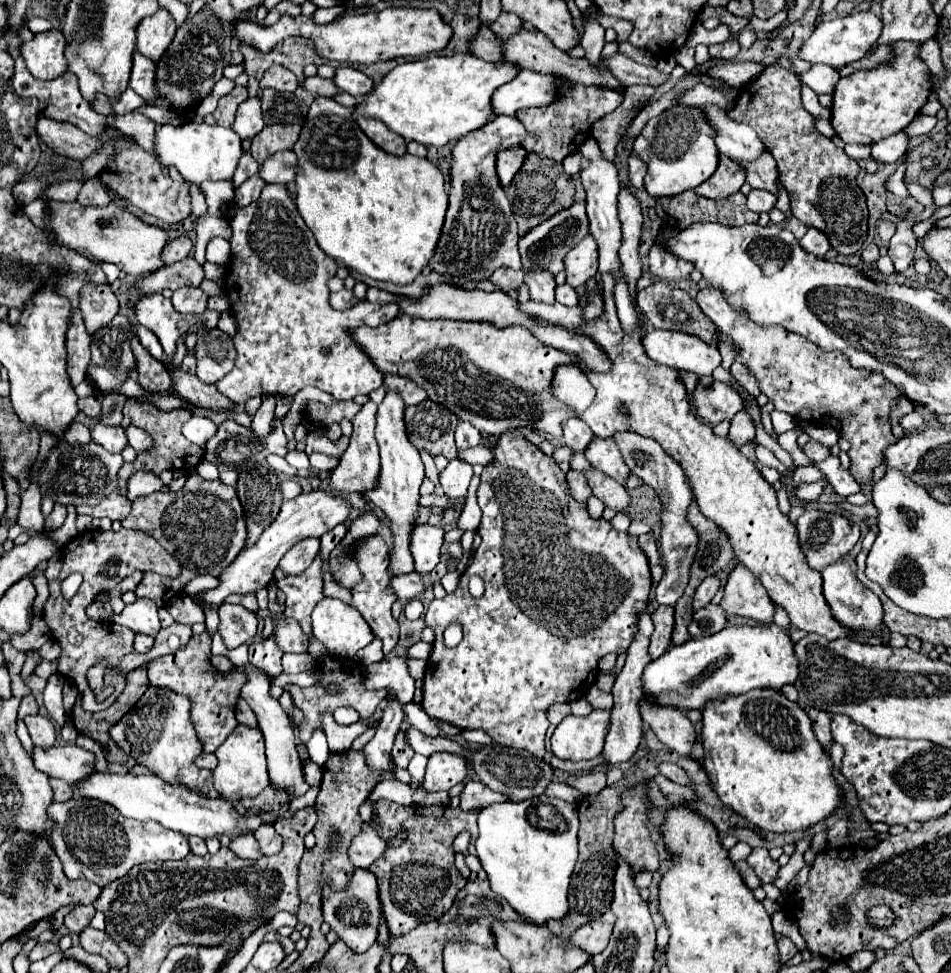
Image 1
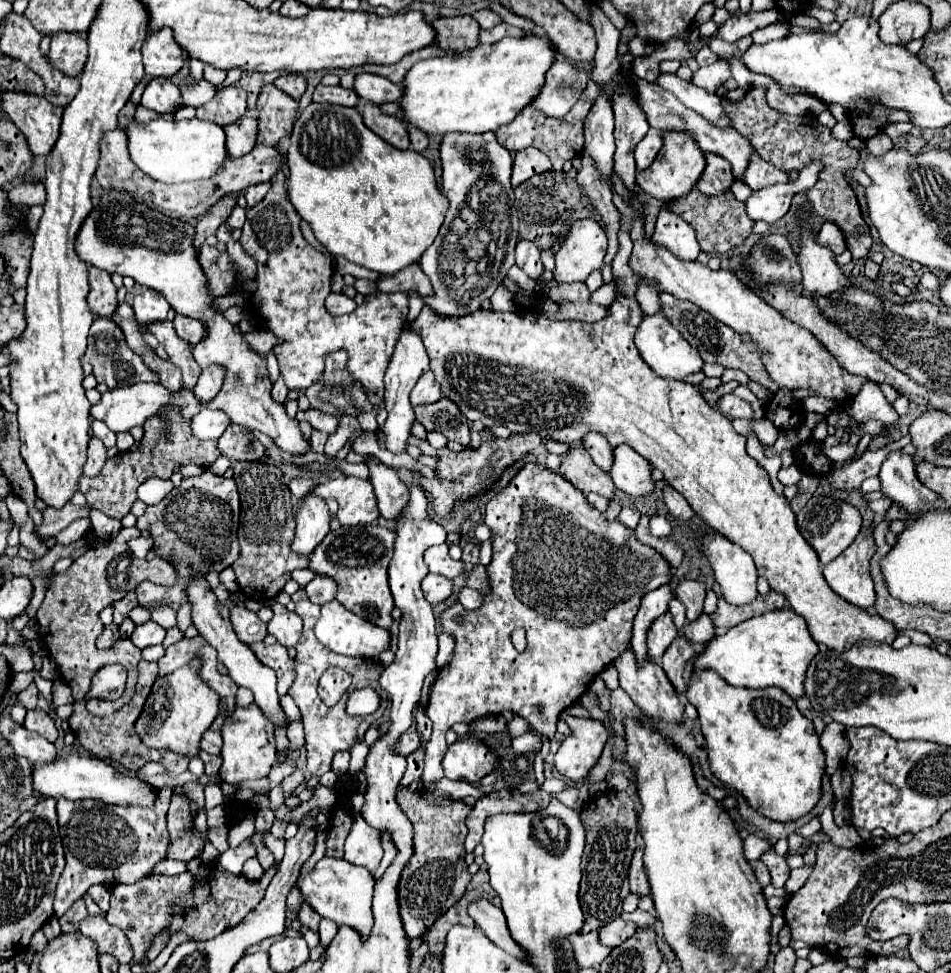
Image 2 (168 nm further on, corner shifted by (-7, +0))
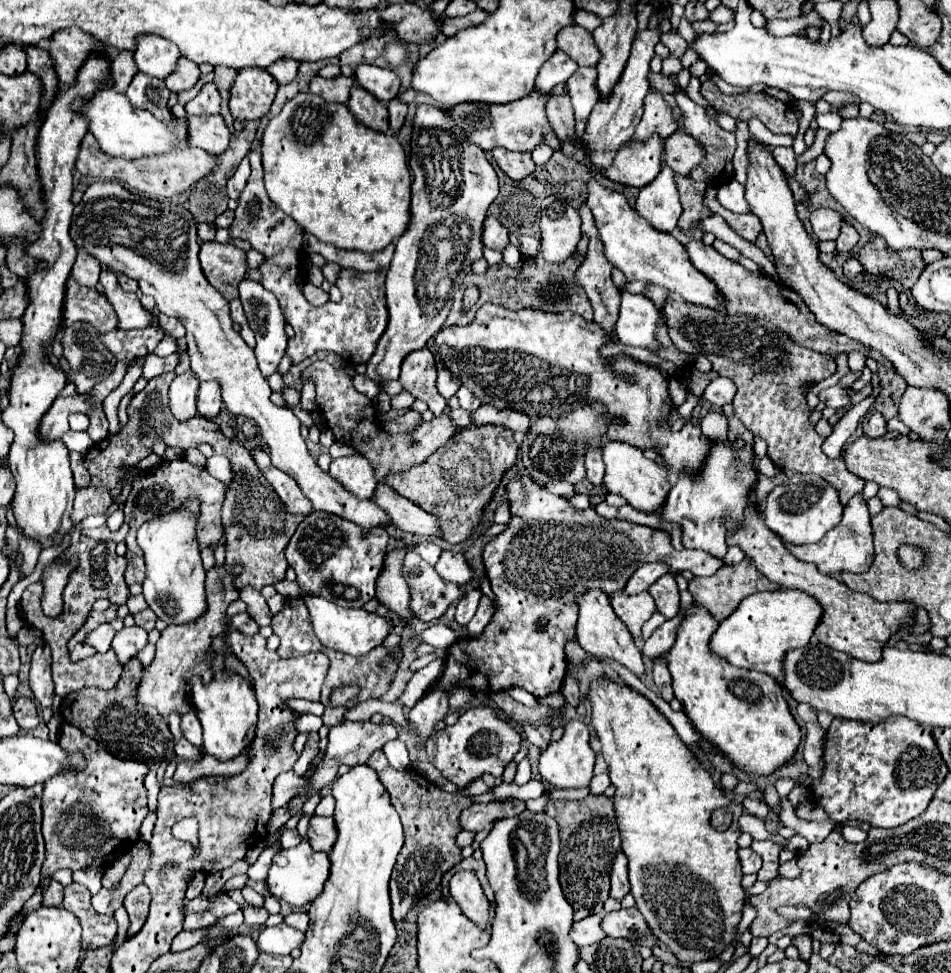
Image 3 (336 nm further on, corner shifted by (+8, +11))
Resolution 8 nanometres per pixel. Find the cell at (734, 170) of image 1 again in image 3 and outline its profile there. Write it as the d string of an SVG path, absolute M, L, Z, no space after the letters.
M676 130L666 140L664 160L680 176L690 178L692 170L704 160L704 156L706 156L706 150L702 148L702 144L686 132Z

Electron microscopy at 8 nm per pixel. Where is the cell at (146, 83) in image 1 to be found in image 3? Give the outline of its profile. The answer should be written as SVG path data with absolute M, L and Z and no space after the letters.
M138 72L132 78L126 96L130 98L130 104L134 108L150 110L154 116L172 116L170 110L166 110L170 90L160 78L152 78L144 72Z

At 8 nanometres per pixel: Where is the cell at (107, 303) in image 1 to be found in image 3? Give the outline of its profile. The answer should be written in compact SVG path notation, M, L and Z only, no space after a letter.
M78 248L78 256L72 268L72 278L86 288L94 288L98 284L100 278L100 262L92 256L88 256L88 252L82 252L82 248Z

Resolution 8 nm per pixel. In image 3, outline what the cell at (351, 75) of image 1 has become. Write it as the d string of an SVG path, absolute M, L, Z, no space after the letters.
M358 64L354 78L356 78L356 84L360 84L366 92L370 92L382 102L390 102L392 98L396 98L400 88L400 80L392 70L378 68L372 64Z

